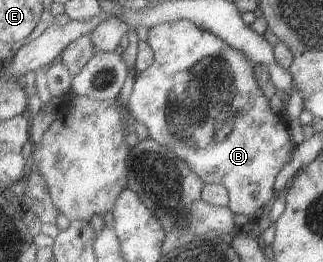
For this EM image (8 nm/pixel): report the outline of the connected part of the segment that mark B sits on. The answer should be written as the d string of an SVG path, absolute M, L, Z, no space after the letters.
M175 19L169 22L159 23L158 25L148 28L146 41L153 51L153 62L134 77L132 89L127 98L126 107L130 112L133 124L143 124L148 132L148 137L157 141L157 144L165 145L175 156L178 156L185 165L187 165L203 182L217 183L227 189L228 203L227 206L233 214L243 214L249 220L255 220L254 212L260 206L267 206L267 202L274 198L274 178L281 167L289 162L292 157L291 153L295 148L291 140L290 132L285 126L286 122L282 114L272 113L269 108L268 98L259 88L258 82L253 74L253 63L245 58L245 55L239 50L231 48L221 37L215 36L215 33L202 29L193 21L187 19Z

